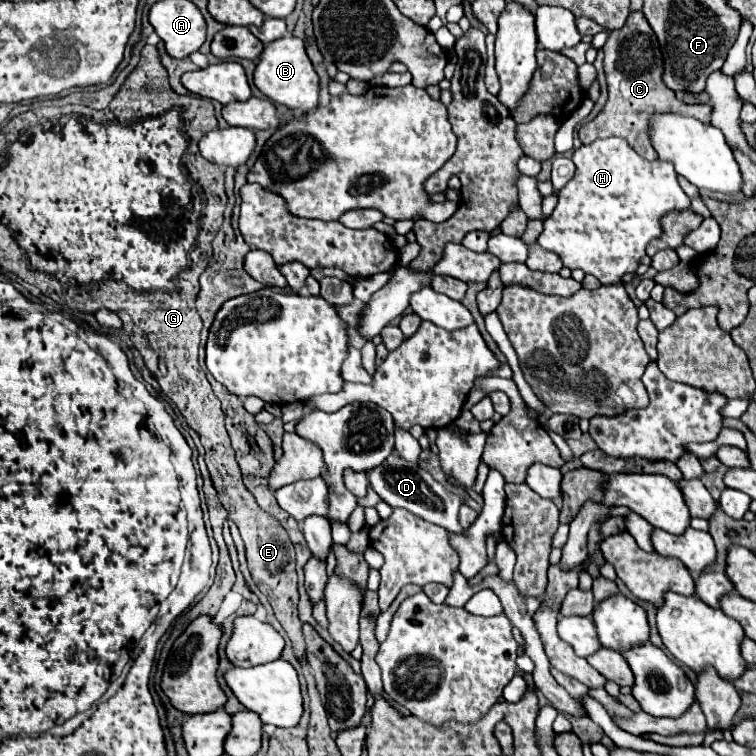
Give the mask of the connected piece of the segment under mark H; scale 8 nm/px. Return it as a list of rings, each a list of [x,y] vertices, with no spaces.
[[[606,138],[580,146],[572,162],[576,164],[576,174],[558,192],[558,204],[552,216],[544,220],[544,232],[536,238],[536,244],[558,254],[568,268],[580,268],[584,274],[596,276],[602,284],[620,284],[624,274],[638,270],[650,240],[662,236],[662,216],[672,210],[690,208],[690,198],[680,188],[678,174],[670,162],[660,158],[652,162],[644,160],[622,138]]]

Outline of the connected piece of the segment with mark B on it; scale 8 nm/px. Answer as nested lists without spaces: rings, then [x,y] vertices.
[[[284,36],[282,40],[264,46],[264,52],[254,70],[254,84],[272,102],[284,104],[288,108],[300,108],[304,114],[318,106],[320,80],[310,58],[306,56],[304,42],[296,36]]]

